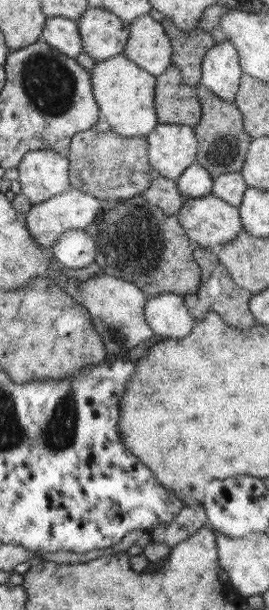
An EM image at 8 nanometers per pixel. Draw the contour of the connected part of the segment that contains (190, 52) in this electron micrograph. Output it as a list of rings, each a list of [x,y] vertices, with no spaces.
[[[166,17],[161,24],[171,41],[172,63],[181,72],[183,82],[189,86],[198,85],[201,81],[203,57],[216,44],[215,39],[198,27],[182,31]]]

